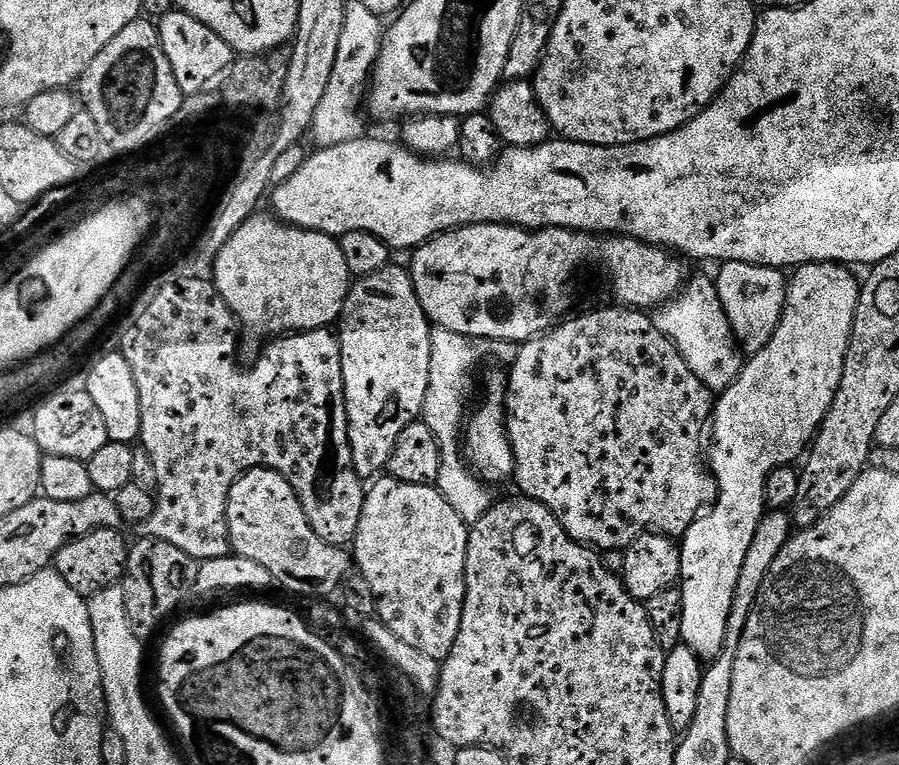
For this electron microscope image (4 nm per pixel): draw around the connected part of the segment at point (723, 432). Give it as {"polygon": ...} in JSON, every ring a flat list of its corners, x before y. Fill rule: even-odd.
{"polygon":[[829,263,804,264,795,269,787,281,784,313,776,333,765,348,749,359,752,360,749,364,747,361,741,367,740,377,715,401,710,421,712,453,709,456,707,453,706,460,718,493,714,500,716,509,712,516,705,515,695,520,684,533,680,544,682,570,678,591,684,607,683,643,694,650,701,661,715,661,724,651,726,628,730,610,734,606,738,576,742,574,746,554,751,550,754,536,758,534,758,526,766,515,764,499,768,496,768,479,779,468,794,463,796,459,799,461,809,451,816,433,824,425,824,419,836,401,836,395,840,393,862,287,861,281,856,281,848,272,851,271,845,265]]}

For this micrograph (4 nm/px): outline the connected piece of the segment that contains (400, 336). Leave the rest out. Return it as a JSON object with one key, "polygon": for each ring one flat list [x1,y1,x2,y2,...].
{"polygon":[[389,266,384,269,382,272,377,272,375,276,369,276,367,278,361,279,359,282,353,283,351,285,350,291,348,293,348,300,344,303,344,311,342,313,342,319,338,324,338,335,340,338,340,349,342,350,342,378,344,379,344,397,346,398,346,410,348,411,348,441,350,442,350,446,352,447,352,465,355,466,357,472,360,473,361,477,368,478,368,476,375,477,377,474,375,472,380,472,389,467,389,461,392,458,392,454,396,449,396,442,403,434,407,428,411,424,417,423,421,419,424,403,426,402,426,394,428,393,428,387,430,386,430,360,432,358,432,350,430,348,430,340,432,338,432,329,433,325,430,323,428,319,428,315,422,310,422,302,418,302,418,294,414,290,414,286,412,285,412,277,409,275,407,271,404,272,400,268,395,268,395,266]]}

